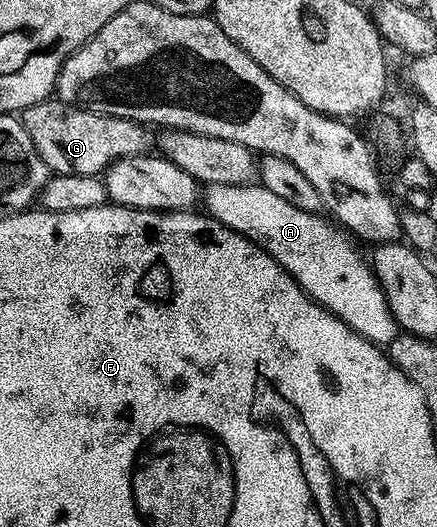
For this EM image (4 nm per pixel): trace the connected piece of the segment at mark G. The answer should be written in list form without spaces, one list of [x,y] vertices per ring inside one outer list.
[[[56,98],[21,109],[19,119],[31,142],[35,142],[35,150],[39,150],[50,173],[58,176],[101,176],[119,157],[139,156],[148,153],[151,148],[151,136],[149,140],[145,133],[148,131],[137,121],[105,116],[102,112],[88,112],[86,108],[78,108],[76,104],[64,104]]]

